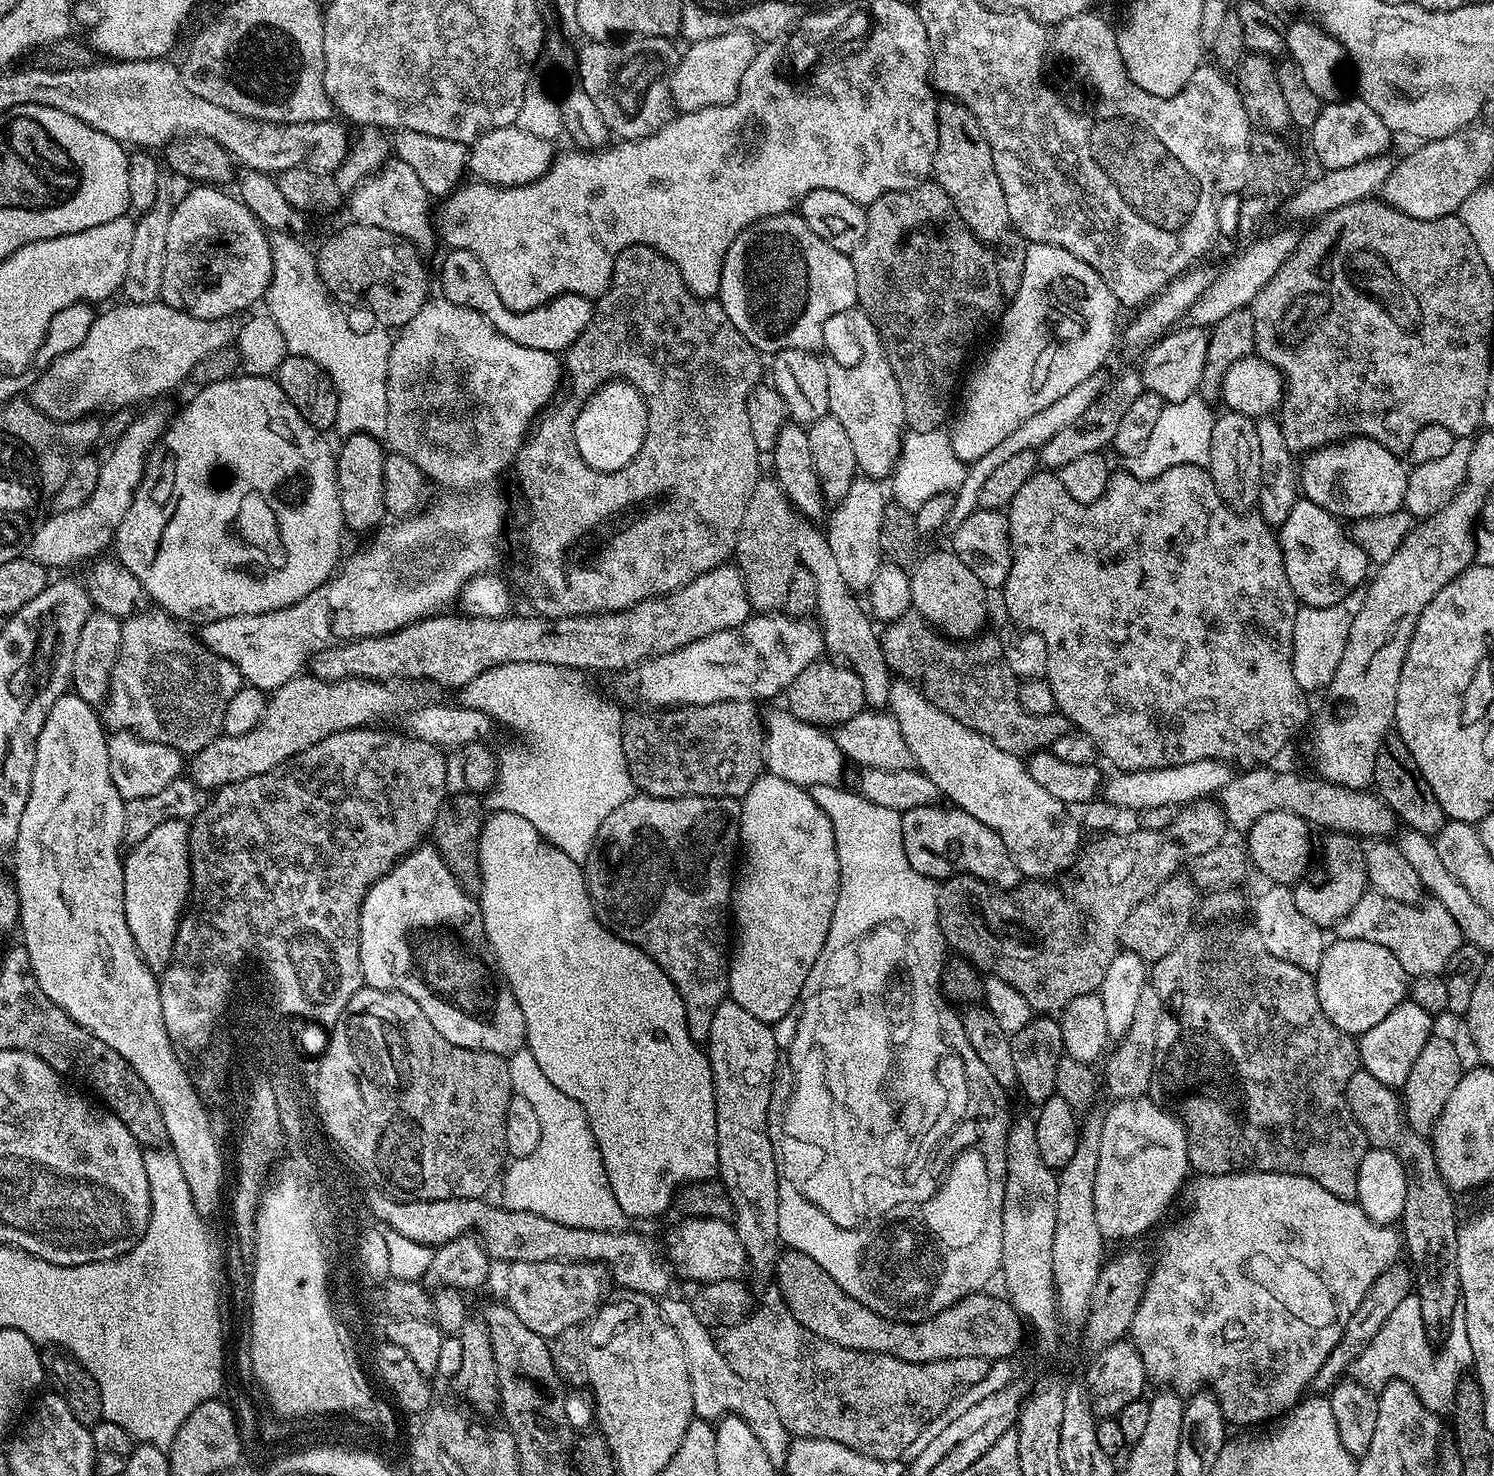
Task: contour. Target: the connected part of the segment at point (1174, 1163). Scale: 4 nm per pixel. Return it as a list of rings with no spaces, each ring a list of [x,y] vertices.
[[[1141,1098],[1139,1100],[1118,1100],[1115,1101],[1111,1105],[1112,1109],[1107,1109],[1104,1112],[1104,1121],[1102,1122],[1102,1146],[1098,1146],[1098,1170],[1094,1174],[1094,1218],[1098,1218],[1098,1230],[1102,1230],[1102,1234],[1104,1235],[1105,1241],[1112,1242],[1112,1240],[1128,1240],[1124,1242],[1132,1242],[1135,1236],[1140,1236],[1143,1232],[1148,1232],[1151,1230],[1152,1227],[1155,1226],[1156,1223],[1159,1222],[1160,1219],[1164,1216],[1164,1211],[1167,1210],[1168,1207],[1172,1204],[1172,1199],[1179,1197],[1181,1195],[1182,1189],[1189,1179],[1190,1176],[1190,1169],[1188,1167],[1188,1143],[1186,1142],[1186,1130],[1184,1129],[1184,1121],[1180,1119],[1179,1115],[1175,1111],[1169,1110],[1167,1112],[1165,1105],[1163,1103],[1157,1102],[1151,1098]]]

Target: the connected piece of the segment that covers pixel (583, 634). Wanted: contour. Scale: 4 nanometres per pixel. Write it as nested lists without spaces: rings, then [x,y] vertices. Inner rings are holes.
[[[721,566],[665,596],[643,600],[621,612],[557,620],[546,620],[535,614],[509,614],[498,620],[466,614],[433,614],[387,636],[367,636],[364,640],[323,648],[312,656],[310,672],[319,680],[427,682],[456,690],[463,690],[478,674],[494,666],[518,662],[553,664],[585,673],[619,673],[715,632],[742,626],[752,611],[740,569]]]

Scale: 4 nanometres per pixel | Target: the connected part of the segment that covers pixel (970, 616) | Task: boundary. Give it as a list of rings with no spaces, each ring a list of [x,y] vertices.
[[[951,550],[923,556],[915,561],[910,572],[910,594],[915,612],[923,616],[933,628],[949,637],[979,637],[988,620],[989,593],[984,584],[978,582],[978,577],[971,572],[970,566],[966,566],[966,562],[962,562],[962,558],[958,558]]]

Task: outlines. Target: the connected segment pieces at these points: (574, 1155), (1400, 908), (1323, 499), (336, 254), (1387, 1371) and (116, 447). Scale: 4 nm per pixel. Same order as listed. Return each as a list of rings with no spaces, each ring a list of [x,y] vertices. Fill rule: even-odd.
[[[527,1046],[513,1052],[507,1057],[507,1062],[513,1093],[517,1096],[525,1096],[534,1105],[534,1111],[538,1113],[538,1122],[542,1122],[542,1142],[538,1142],[538,1150],[534,1150],[534,1154],[526,1154],[526,1158],[512,1160],[507,1165],[502,1176],[503,1207],[519,1212],[542,1214],[551,1221],[560,1222],[566,1226],[578,1226],[582,1230],[629,1231],[630,1217],[626,1214],[626,1210],[622,1210],[622,1206],[618,1206],[618,1198],[614,1198],[610,1190],[600,1151],[582,1106],[574,1102],[574,1098],[562,1094],[562,1090],[558,1090],[558,1086],[554,1086],[554,1082],[550,1082],[550,1078],[542,1074],[534,1054]]]
[[[1371,890],[1358,898],[1358,906],[1354,906],[1354,910],[1350,910],[1350,914],[1335,925],[1334,932],[1342,940],[1365,940],[1386,946],[1386,950],[1390,950],[1394,958],[1402,962],[1402,970],[1412,978],[1441,975],[1462,943],[1458,922],[1436,899],[1417,905],[1403,904]]]
[[[1357,436],[1355,440],[1327,444],[1307,453],[1303,460],[1298,468],[1298,487],[1303,499],[1322,506],[1322,510],[1341,521],[1394,514],[1404,508],[1409,469],[1404,468],[1405,461],[1397,453],[1378,442]]]
[[[352,222],[328,237],[320,250],[316,252],[316,265],[319,267],[319,276],[328,288],[334,300],[344,306],[348,304],[363,304],[372,312],[379,327],[389,330],[398,330],[408,324],[409,320],[418,314],[426,300],[429,299],[430,280],[424,266],[424,259],[419,249],[392,231],[382,230],[376,226],[362,226]]]
[[[1415,1294],[1404,1298],[1398,1307],[1390,1313],[1386,1326],[1374,1334],[1366,1350],[1350,1369],[1351,1375],[1362,1386],[1379,1390],[1394,1380],[1406,1382],[1418,1394],[1422,1404],[1437,1414],[1447,1413],[1456,1396],[1457,1386],[1473,1367],[1473,1350],[1467,1337],[1465,1322],[1462,1318],[1453,1319],[1450,1334],[1444,1348],[1434,1363],[1434,1350],[1422,1318],[1421,1302]]]
[[[148,408],[144,413],[140,412],[133,424],[111,445],[112,453],[103,457],[98,482],[90,498],[86,498],[86,502],[82,502],[82,506],[77,506],[75,510],[52,512],[33,532],[26,549],[31,560],[43,568],[55,570],[74,564],[86,556],[99,557],[103,548],[111,549],[118,526],[122,526],[122,518],[126,516],[126,510],[130,508],[130,502],[140,484],[140,477],[144,475],[144,461],[164,435],[169,423],[169,413],[164,413],[160,408]]]

